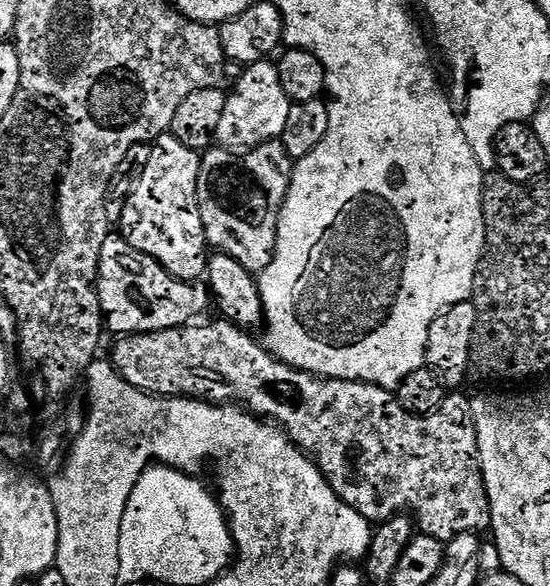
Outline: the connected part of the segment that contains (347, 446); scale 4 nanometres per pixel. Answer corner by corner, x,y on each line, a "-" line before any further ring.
220,317
217,318
217,323
202,323
204,321
197,322
195,325
187,325
178,328
168,328
162,329
160,332
146,332
144,334
131,334
126,335
115,340
116,344
112,347
112,356
110,356
110,362
122,378
128,382
128,385
135,390
145,391
148,395
159,395
161,397
183,397
186,399
203,399
205,403
218,403
221,405
232,405
232,404
240,404
246,405
247,410
251,412
251,414
259,417
264,421
271,421
275,426
281,428
285,435
288,436
289,439
292,440
293,443
296,444
297,447
300,448
301,451
307,453
314,460
317,467
319,467
320,471
324,475
325,479
328,480
328,484
330,485
330,489
334,489
334,493
340,496
340,499
346,504
350,505
350,509
354,509
358,514
361,515
364,519
367,519
369,523
373,525
381,525
387,522
388,519
394,518
396,515
408,512
411,515
411,518
414,520
415,526
418,528
419,534
429,535
431,539
438,539
441,543
447,545
450,540
454,537
458,537
459,535
466,535
469,533
480,533
480,530
487,528
489,524
492,522
492,509
488,505
488,494
486,493
486,489
484,488
484,480
480,478
480,468
478,466
478,459
476,454
476,426
474,425
474,421
472,420
470,414
470,399
469,396
464,395
456,395
460,393
452,393
445,398
443,405
441,405
437,411
434,413
430,413
429,415
411,415
410,413
406,413
406,409
402,409
400,407
400,402
396,400
395,394
391,390
385,389
383,387
379,387
378,385
374,385
373,383
359,383
358,381
354,381
353,379
321,379
318,375
311,375
308,371
301,371
298,367
291,367
290,364
285,363
282,359
277,359
275,355
272,354
271,350
267,346
259,347
258,344
255,343
254,340
251,339
249,332
247,330
241,329
236,326
234,323
228,322
227,319

